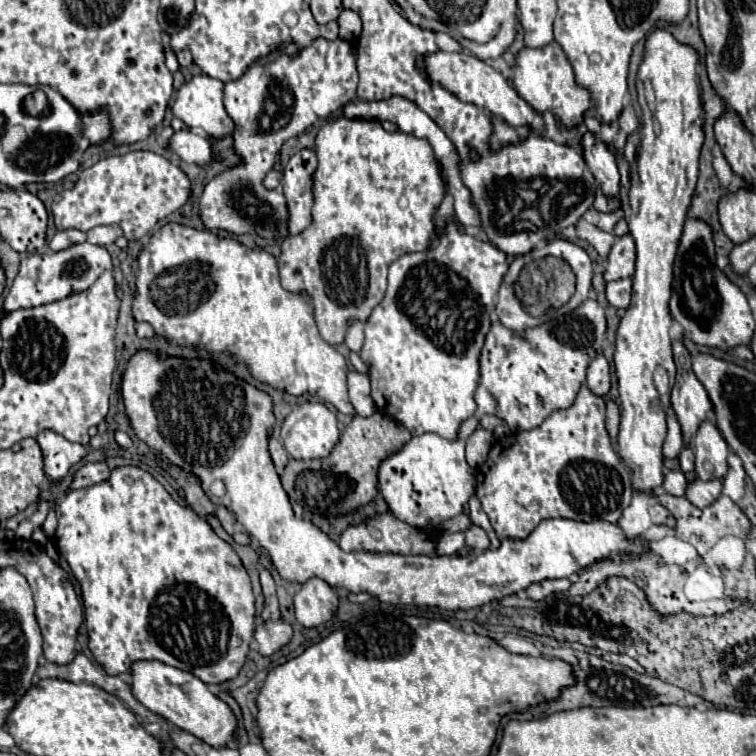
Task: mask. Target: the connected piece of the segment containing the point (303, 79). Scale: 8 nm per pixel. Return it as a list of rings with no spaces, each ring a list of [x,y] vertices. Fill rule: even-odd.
[[[318,37],[308,47],[300,49],[298,55],[288,55],[282,49],[274,49],[270,55],[260,57],[254,61],[246,73],[240,79],[228,81],[224,85],[224,107],[228,115],[234,119],[234,149],[240,153],[246,161],[244,167],[230,169],[218,177],[214,177],[206,187],[204,195],[200,199],[200,217],[208,229],[224,229],[236,235],[242,233],[258,233],[266,239],[280,239],[288,237],[288,211],[286,211],[286,199],[278,191],[268,191],[262,185],[264,175],[274,167],[276,155],[286,139],[292,139],[300,135],[304,129],[308,129],[314,121],[326,119],[330,113],[344,107],[348,101],[356,97],[358,89],[358,71],[356,71],[356,53],[350,41],[336,39],[326,41],[324,37]]]

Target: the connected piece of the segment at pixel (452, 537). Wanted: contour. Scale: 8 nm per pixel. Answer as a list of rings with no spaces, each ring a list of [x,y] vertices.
[[[444,533],[436,539],[436,543],[440,555],[454,555],[454,551],[460,551],[464,547],[464,533]]]

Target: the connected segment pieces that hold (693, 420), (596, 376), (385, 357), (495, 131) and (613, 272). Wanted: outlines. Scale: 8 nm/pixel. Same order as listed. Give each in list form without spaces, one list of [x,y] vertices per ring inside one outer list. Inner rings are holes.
[[[678,339],[674,341],[674,361],[676,361],[676,383],[672,387],[672,409],[682,425],[684,433],[684,443],[690,445],[690,439],[694,437],[698,425],[706,419],[708,411],[712,409],[712,403],[706,395],[706,389],[702,383],[698,383],[692,363],[690,363],[690,353],[684,347],[684,343]]]
[[[602,353],[588,367],[588,387],[600,397],[604,397],[610,389],[610,365]]]
[[[448,219],[444,231],[440,233],[440,237],[434,241],[434,245],[426,251],[426,253],[406,253],[402,255],[400,259],[396,259],[392,265],[390,265],[390,273],[388,273],[388,289],[386,289],[386,295],[382,299],[382,303],[372,311],[370,319],[366,321],[366,329],[364,329],[364,345],[362,345],[362,351],[360,351],[360,357],[368,363],[368,377],[370,377],[370,385],[372,385],[372,399],[376,403],[376,407],[394,417],[398,423],[402,423],[412,435],[422,435],[422,433],[436,433],[444,439],[456,439],[456,433],[458,433],[458,427],[464,419],[472,417],[474,411],[478,409],[476,401],[474,401],[474,391],[476,391],[476,385],[478,385],[478,355],[480,355],[480,349],[482,349],[482,343],[484,343],[484,337],[486,337],[486,331],[490,329],[490,311],[494,309],[494,303],[496,303],[496,293],[500,289],[500,283],[502,283],[502,277],[506,275],[508,271],[508,257],[504,251],[500,251],[496,245],[492,245],[490,241],[480,241],[472,235],[466,235],[458,229],[458,225],[454,223],[454,219]]]
[[[490,117],[490,123],[492,123],[492,133],[490,133],[492,151],[500,151],[502,147],[508,147],[508,145],[518,145],[524,139],[528,139],[528,135],[530,135],[528,125],[512,127],[506,121],[502,121],[500,117]]]
[[[624,235],[616,239],[616,243],[610,249],[610,255],[606,259],[606,271],[604,279],[606,281],[618,281],[634,275],[634,261],[636,261],[636,251],[634,251],[634,239],[630,235]]]

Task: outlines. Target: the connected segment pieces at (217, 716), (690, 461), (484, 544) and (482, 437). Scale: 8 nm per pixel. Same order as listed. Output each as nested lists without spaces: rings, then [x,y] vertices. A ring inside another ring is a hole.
[[[138,661],[132,667],[132,693],[146,709],[162,715],[166,721],[192,733],[212,747],[220,749],[236,741],[234,733],[238,729],[238,719],[232,709],[220,697],[210,693],[206,683],[186,671],[158,661]]]
[[[682,447],[682,451],[680,451],[680,465],[682,465],[684,475],[690,481],[694,477],[694,451],[690,447]]]
[[[472,525],[468,531],[466,531],[466,545],[470,545],[476,553],[484,553],[490,549],[490,541],[488,541],[488,535],[484,533],[484,529]]]
[[[478,427],[466,441],[466,461],[470,467],[478,467],[488,459],[494,437],[484,427]]]

